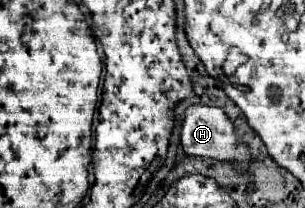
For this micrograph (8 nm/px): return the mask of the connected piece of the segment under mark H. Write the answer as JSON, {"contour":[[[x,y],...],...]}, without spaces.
{"contour":[[[190,104],[184,112],[184,120],[182,120],[182,132],[180,132],[180,142],[186,154],[192,156],[200,156],[200,158],[216,158],[216,160],[228,160],[234,162],[238,168],[246,168],[250,162],[250,152],[238,144],[236,134],[234,134],[234,126],[228,120],[228,116],[214,106],[206,106],[206,104]]]}

